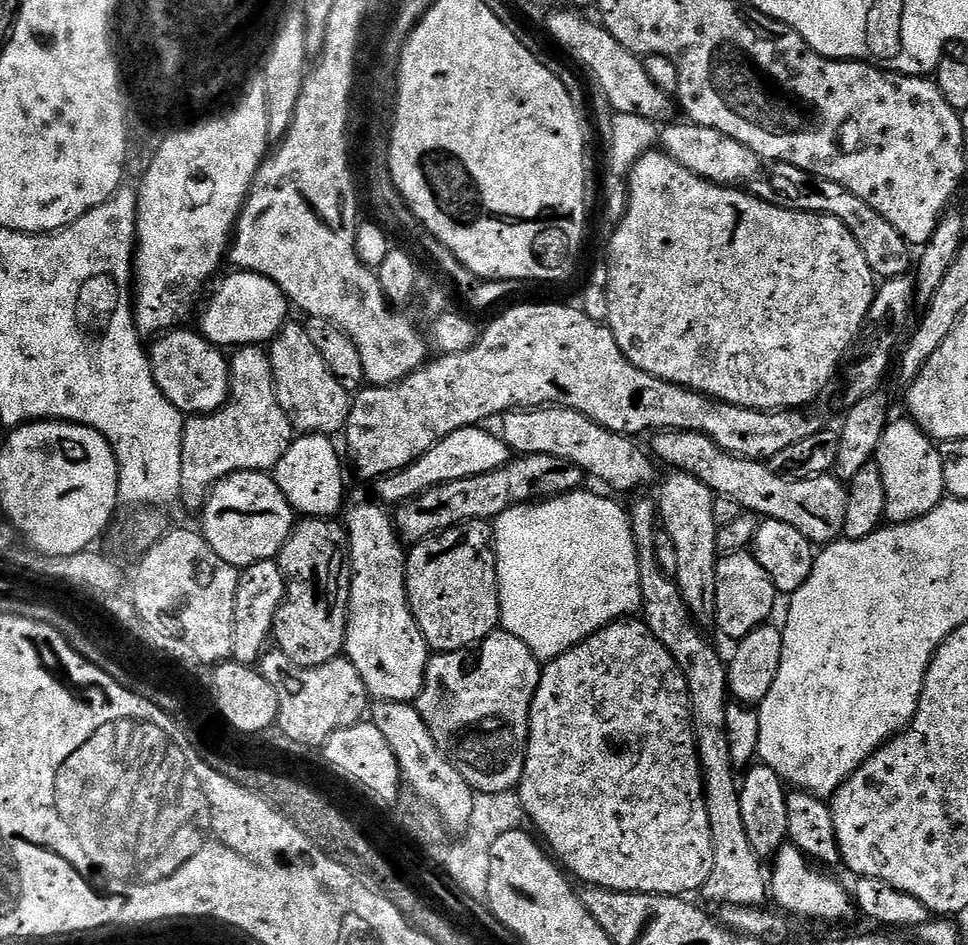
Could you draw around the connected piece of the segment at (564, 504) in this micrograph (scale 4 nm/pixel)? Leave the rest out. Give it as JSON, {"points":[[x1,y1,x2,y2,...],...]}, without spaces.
{"points":[[568,492,565,496,554,496,531,504,515,504,507,508,494,521,494,547,496,550,496,577,500,583,500,623,503,631,514,634,514,638,522,638,526,646,536,655,536,659,547,662,566,654,574,646,578,646,586,638,590,638,598,630,608,624,631,617,641,611,640,579,638,578,638,554,632,533,632,524,628,520,628,509,619,504,611,495,599,496,596,492]]}

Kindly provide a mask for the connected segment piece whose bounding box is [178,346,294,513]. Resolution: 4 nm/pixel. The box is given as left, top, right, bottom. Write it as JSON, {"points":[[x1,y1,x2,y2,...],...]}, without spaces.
{"points":[[240,346,230,356,228,400,223,408,184,421,182,482,179,503,199,513,219,480,235,472,268,472,292,445,294,429,276,397,268,352,260,346]]}

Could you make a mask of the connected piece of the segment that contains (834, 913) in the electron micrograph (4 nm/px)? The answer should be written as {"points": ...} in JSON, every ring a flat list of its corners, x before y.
{"points":[[785,843,778,849,770,868,770,896,784,912,789,912,792,916,797,916,800,920,844,920,851,912,854,912,854,900,848,892,832,876,827,876,827,871,821,870,813,861,802,854,795,846]]}

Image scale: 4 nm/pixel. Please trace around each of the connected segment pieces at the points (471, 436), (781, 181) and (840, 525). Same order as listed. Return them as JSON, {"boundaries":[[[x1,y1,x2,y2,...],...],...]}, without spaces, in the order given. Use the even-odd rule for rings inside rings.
{"boundaries":[[[473,426,454,430,454,434,442,438,434,446,430,446,430,450,423,452,410,466,397,472,391,472,388,476,381,476,374,484,377,496,375,499,384,506,389,506,388,504,399,506,440,484,461,480,467,476,486,474,511,464,514,453,508,447,508,443,497,433,495,436,494,433,487,432,486,429,487,427,484,426]],[[773,163,769,170,761,171,760,175,750,184,752,195,770,206,778,206,782,210,798,210,799,212,817,212,823,216,833,216,854,234,854,242,866,254,866,262,870,266,873,277,881,281,893,280,899,276,909,275,914,264,914,252,907,240,878,214,858,194,850,194,846,186,838,182,830,182,821,176,811,176,806,170,798,170,798,166],[912,252,913,256,912,256]],[[665,430,655,433,651,439,651,455,661,465,669,464,669,469,698,478,717,496,734,498,734,502,741,504,745,512,755,512,761,518,786,522,786,526,794,526,798,534,816,546,834,544,843,537,848,490,845,481,837,480,835,475,788,480,770,471,767,463,730,454,711,438,697,432]]]}

